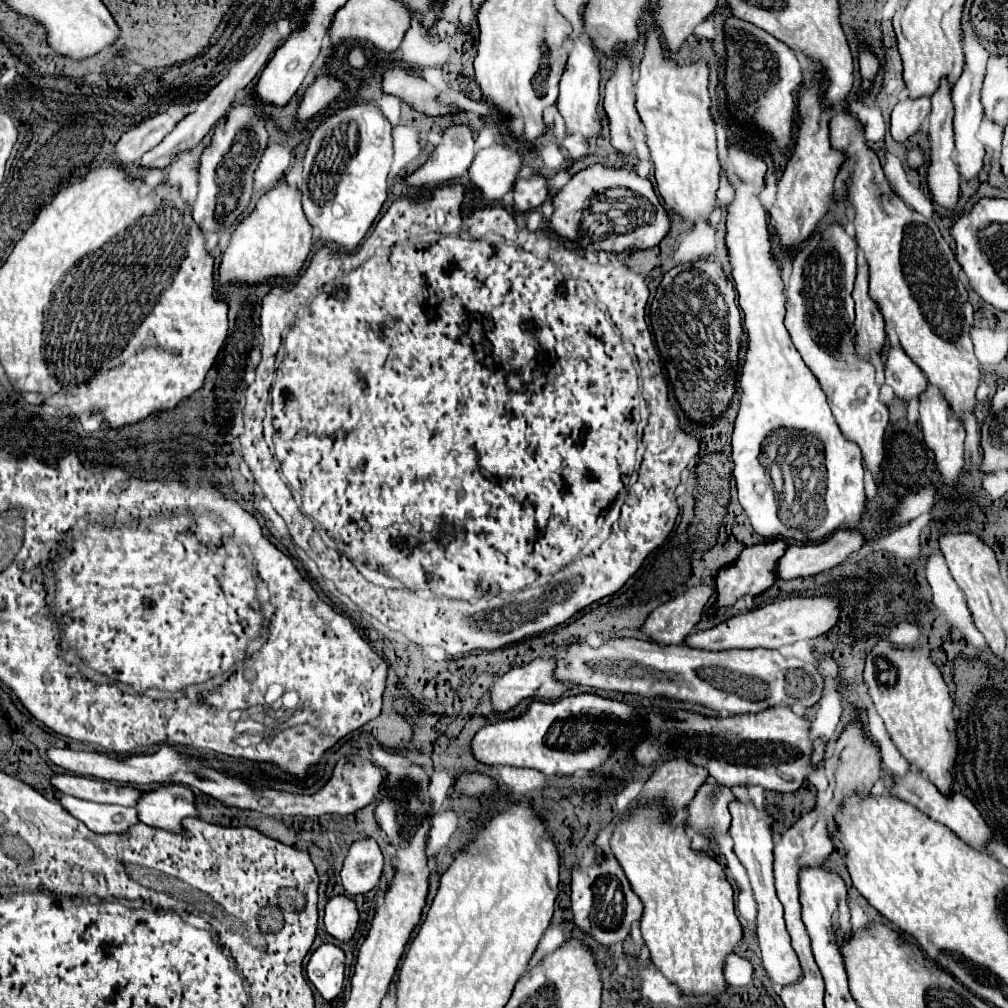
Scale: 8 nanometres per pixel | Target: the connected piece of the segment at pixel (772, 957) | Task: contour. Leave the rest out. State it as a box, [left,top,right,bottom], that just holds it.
[731,801,801,995]

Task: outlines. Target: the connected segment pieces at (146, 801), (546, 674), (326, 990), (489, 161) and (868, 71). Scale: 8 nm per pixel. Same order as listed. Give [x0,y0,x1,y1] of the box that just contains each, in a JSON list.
[[137,785,199,833],[491,657,575,713],[307,943,345,1001],[467,145,521,205],[859,49,881,89]]

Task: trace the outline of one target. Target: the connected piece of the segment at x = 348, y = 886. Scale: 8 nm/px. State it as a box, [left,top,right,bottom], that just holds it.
[341,837,383,895]

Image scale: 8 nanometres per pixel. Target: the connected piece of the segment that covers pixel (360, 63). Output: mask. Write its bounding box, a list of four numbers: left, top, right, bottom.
[347,47,367,69]

